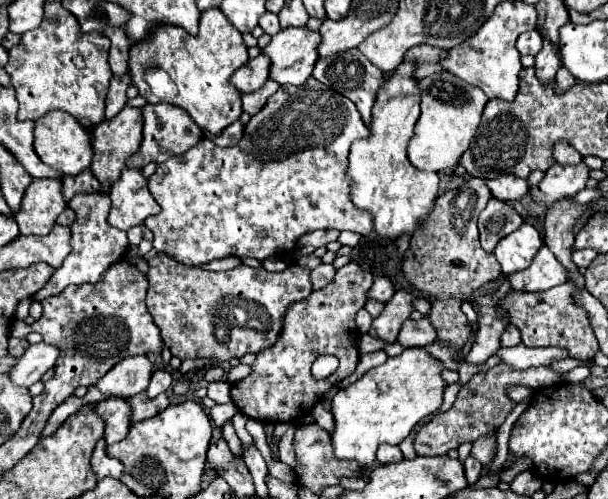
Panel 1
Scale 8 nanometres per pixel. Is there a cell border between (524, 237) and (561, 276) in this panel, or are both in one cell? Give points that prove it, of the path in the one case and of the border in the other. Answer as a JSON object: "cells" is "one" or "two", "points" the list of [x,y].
{"cells":"two","points":[[507,277],[528,268],[539,248],[544,245]]}

